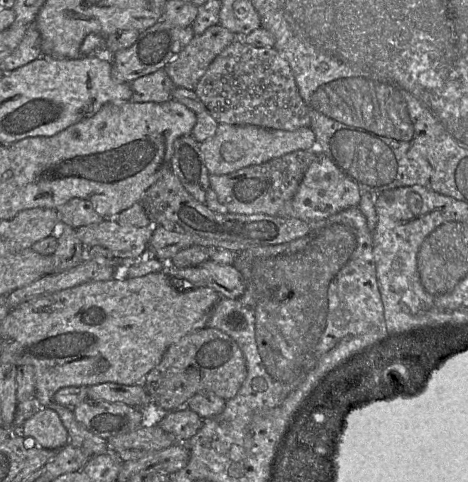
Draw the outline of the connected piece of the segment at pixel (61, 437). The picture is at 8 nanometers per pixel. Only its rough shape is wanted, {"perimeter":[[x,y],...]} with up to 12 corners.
{"perimeter":[[41,407],[21,435],[50,450],[68,444],[59,415]]}

